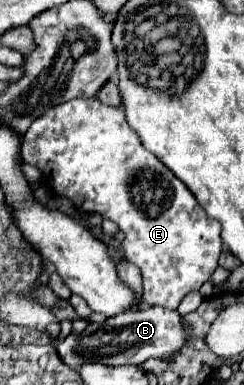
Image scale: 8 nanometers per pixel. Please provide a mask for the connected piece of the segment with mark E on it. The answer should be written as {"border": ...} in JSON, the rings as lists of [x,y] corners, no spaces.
{"border":[[[77,97],[77,99],[71,99],[69,103],[61,103],[61,105],[57,105],[57,107],[49,107],[49,111],[45,111],[45,113],[43,113],[37,121],[33,121],[31,127],[27,129],[27,133],[25,133],[25,137],[23,137],[23,151],[21,151],[21,155],[23,155],[23,161],[25,161],[25,163],[31,163],[31,165],[35,165],[35,167],[41,169],[41,173],[43,173],[45,179],[47,179],[47,185],[53,187],[53,193],[71,199],[71,201],[73,201],[81,211],[85,211],[85,213],[99,213],[101,217],[107,217],[107,219],[111,219],[111,221],[117,223],[117,227],[125,233],[125,239],[123,239],[123,245],[121,245],[125,259],[141,269],[141,277],[143,277],[143,301],[145,301],[145,303],[149,303],[149,305],[161,305],[161,307],[165,307],[165,309],[177,309],[177,305],[181,303],[181,299],[183,299],[187,293],[199,291],[199,287],[201,287],[205,281],[209,281],[211,273],[213,273],[215,267],[217,267],[219,253],[221,253],[221,249],[223,249],[223,243],[221,243],[221,223],[215,221],[215,219],[211,219],[211,217],[207,217],[205,211],[201,209],[201,205],[197,203],[195,195],[185,187],[185,183],[181,183],[181,181],[173,175],[171,169],[167,169],[151,151],[147,151],[147,149],[141,145],[141,141],[137,139],[137,135],[133,135],[131,127],[127,125],[127,121],[125,121],[125,111],[123,111],[121,107],[103,105],[103,103],[101,103],[99,99],[95,99],[95,97],[87,97],[87,99]]]}

